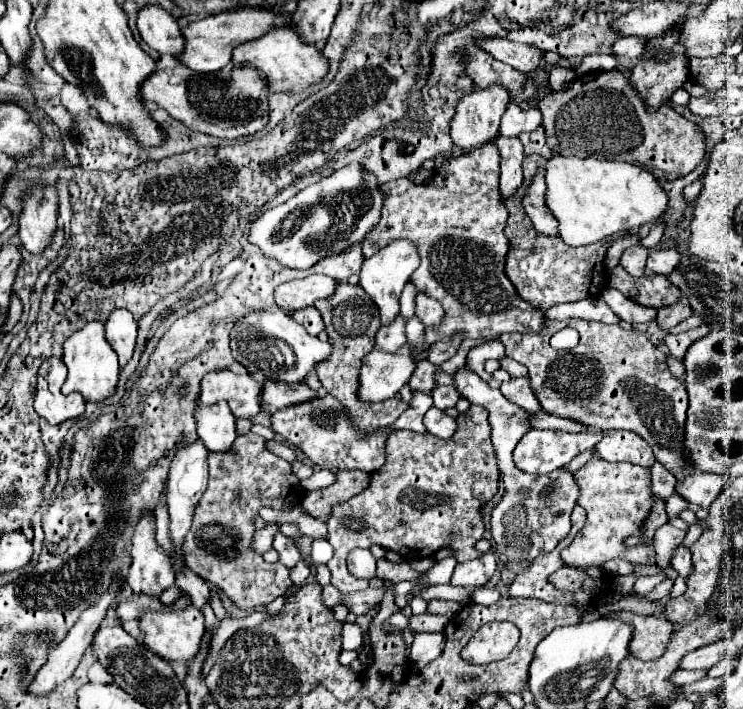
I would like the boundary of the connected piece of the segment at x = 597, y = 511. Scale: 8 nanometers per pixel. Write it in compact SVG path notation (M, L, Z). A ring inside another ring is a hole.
M593 453L591 461L587 461L577 473L575 483L579 487L577 505L587 511L585 527L575 535L565 553L565 563L575 563L579 567L585 565L605 565L609 559L621 557L629 563L655 563L653 545L635 545L627 547L623 541L625 537L639 537L643 533L643 523L653 507L653 493L649 481L649 469L637 467L631 463L607 463Z

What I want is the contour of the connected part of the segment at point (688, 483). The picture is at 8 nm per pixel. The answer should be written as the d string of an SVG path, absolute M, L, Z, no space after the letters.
M691 473L683 477L675 485L675 493L681 495L687 503L709 509L709 505L717 499L721 489L727 485L727 475L713 473Z

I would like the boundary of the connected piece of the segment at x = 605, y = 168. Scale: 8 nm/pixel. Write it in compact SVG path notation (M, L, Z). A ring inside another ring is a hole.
M555 155L545 163L545 183L545 207L559 223L559 237L575 247L655 221L667 207L667 195L657 179L631 163Z

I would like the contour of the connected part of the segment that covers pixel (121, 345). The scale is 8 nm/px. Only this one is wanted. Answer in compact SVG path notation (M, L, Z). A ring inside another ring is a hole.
M113 309L105 321L105 339L119 355L119 363L125 365L135 349L137 321L127 309Z

